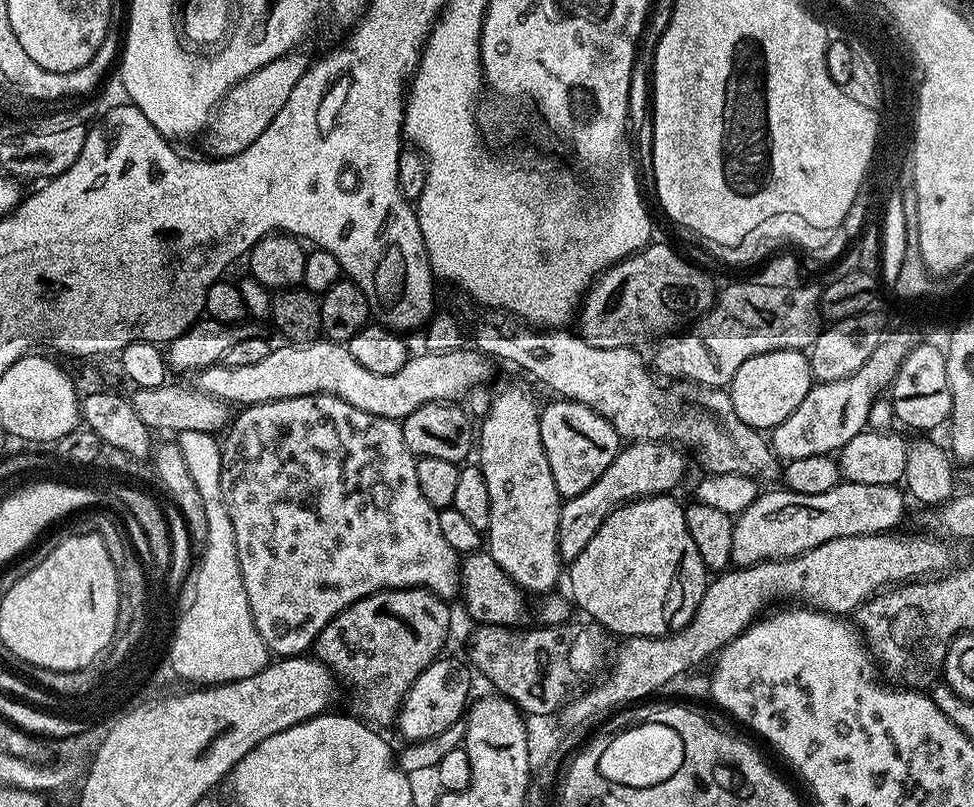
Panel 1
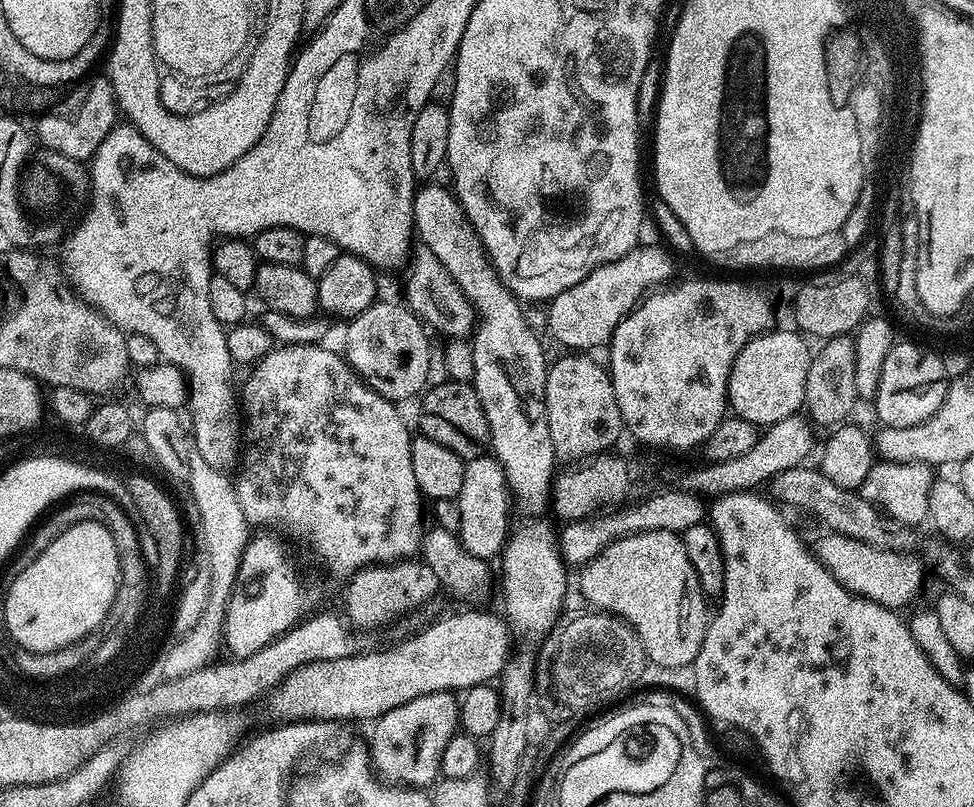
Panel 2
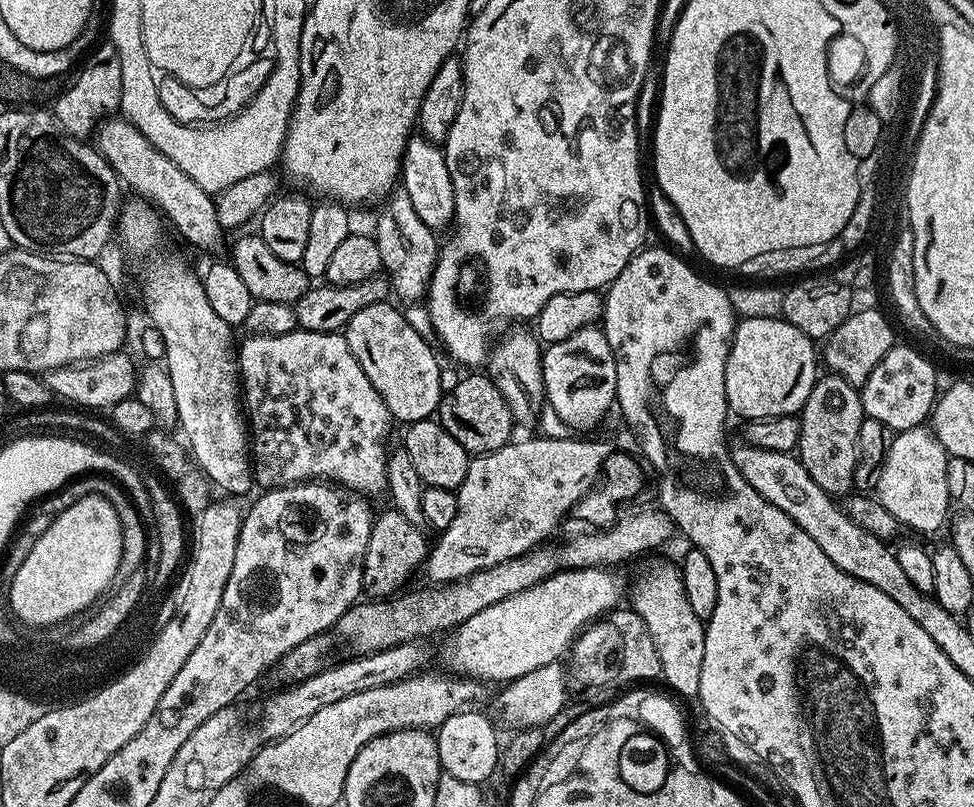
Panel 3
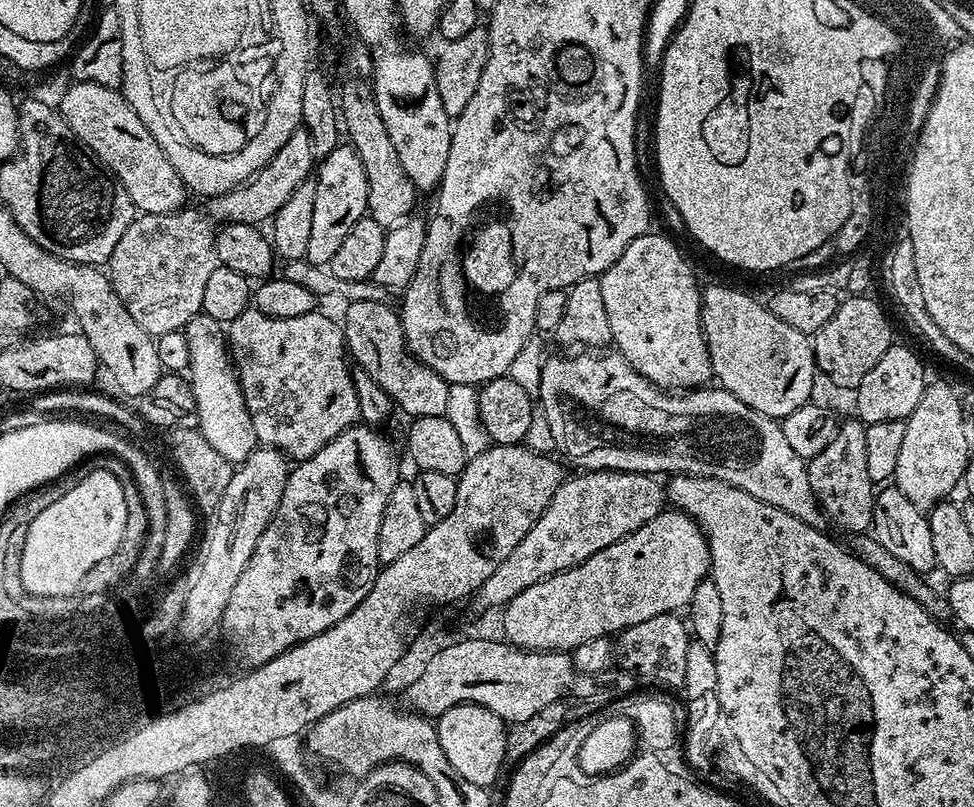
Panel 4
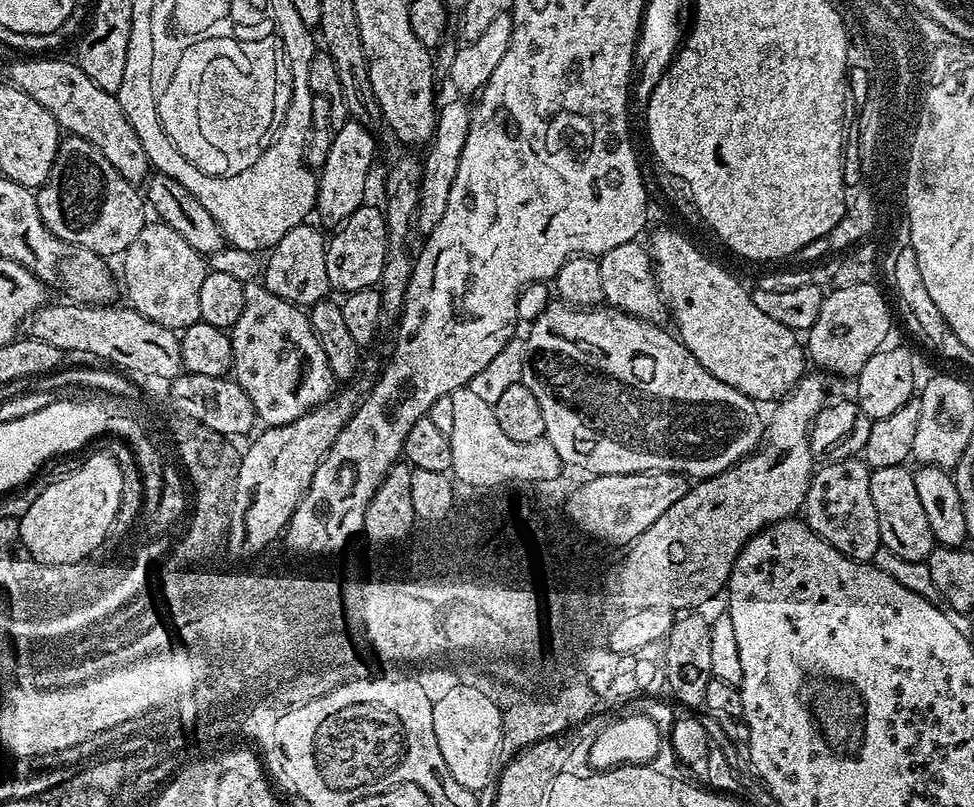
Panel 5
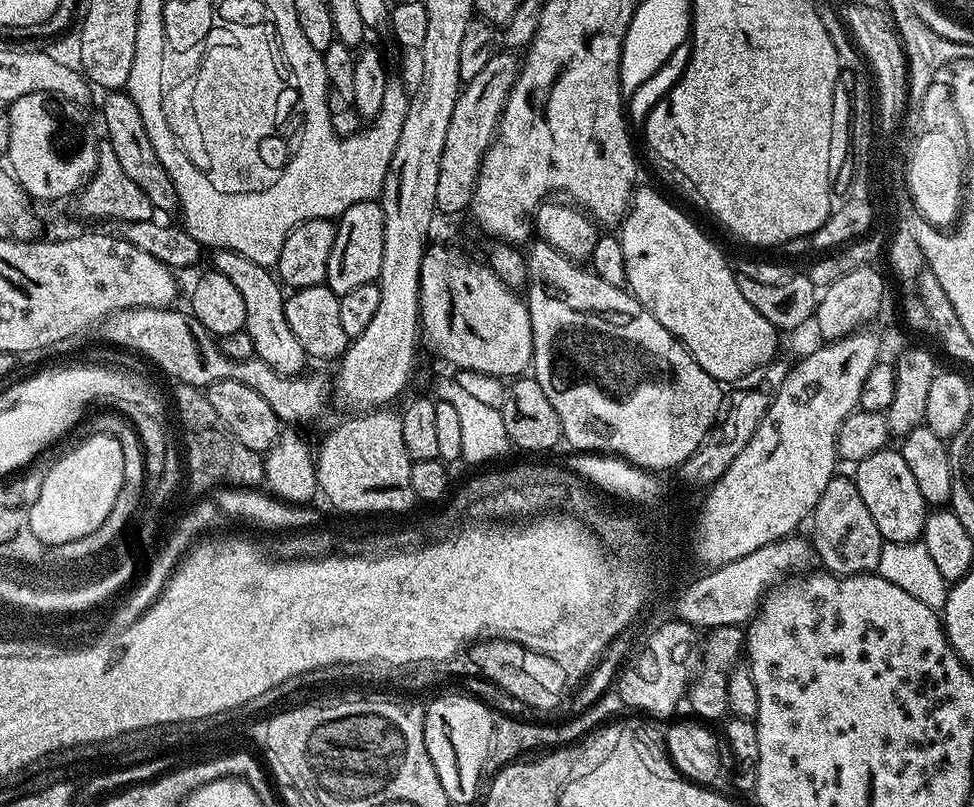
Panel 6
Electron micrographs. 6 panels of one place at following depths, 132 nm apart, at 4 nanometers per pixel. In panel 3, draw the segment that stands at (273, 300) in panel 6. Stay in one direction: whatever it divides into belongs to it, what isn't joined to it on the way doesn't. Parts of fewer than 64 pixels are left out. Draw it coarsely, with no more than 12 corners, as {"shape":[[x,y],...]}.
{"shape":[[340,332],[238,348],[261,489],[387,489],[386,402]]}

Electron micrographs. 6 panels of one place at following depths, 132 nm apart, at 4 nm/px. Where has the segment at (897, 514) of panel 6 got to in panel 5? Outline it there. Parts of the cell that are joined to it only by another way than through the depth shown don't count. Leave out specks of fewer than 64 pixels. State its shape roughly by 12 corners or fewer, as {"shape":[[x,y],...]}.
{"shape":[[872,469],[880,543],[927,561],[937,547],[913,469]]}

